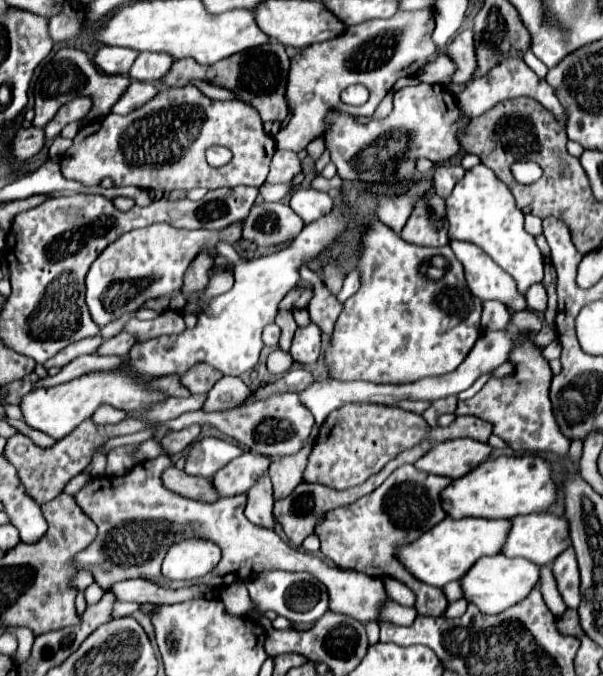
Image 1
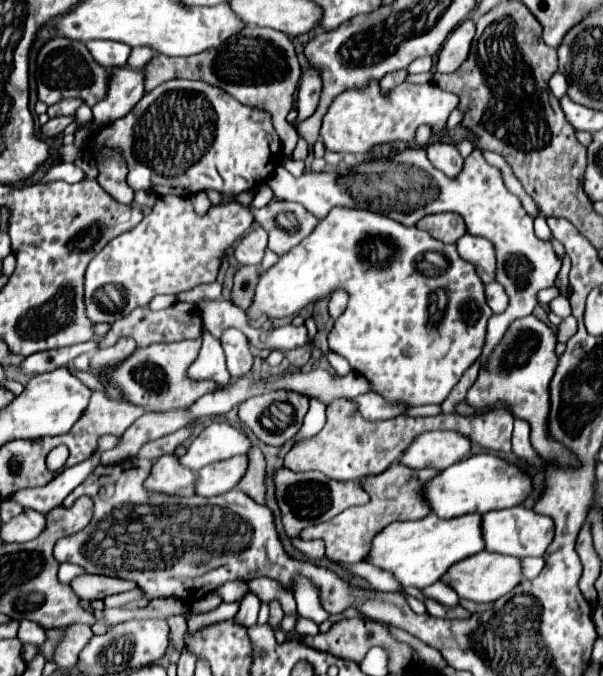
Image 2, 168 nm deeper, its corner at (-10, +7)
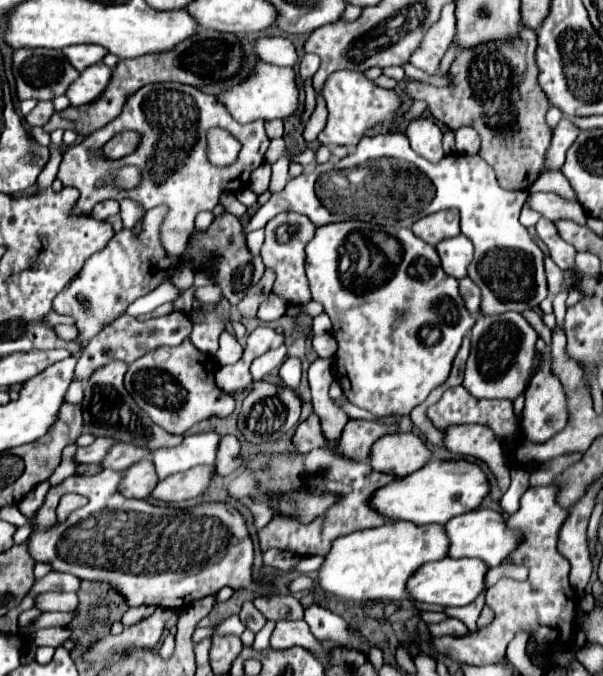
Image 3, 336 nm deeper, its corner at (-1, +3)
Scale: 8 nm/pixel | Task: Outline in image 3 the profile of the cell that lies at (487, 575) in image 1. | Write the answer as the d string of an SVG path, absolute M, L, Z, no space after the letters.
M438 559L434 563L424 563L424 567L418 567L418 571L414 571L414 575L410 575L410 579L406 581L406 591L416 603L464 607L472 603L484 589L486 569L488 567L480 559Z

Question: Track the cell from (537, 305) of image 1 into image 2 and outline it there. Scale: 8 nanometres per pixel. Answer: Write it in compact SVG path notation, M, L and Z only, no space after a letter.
M565 295L555 297L555 299L549 303L549 309L551 309L555 315L563 317L563 319L571 315L571 307L569 307L569 301L567 301L567 297L565 297Z

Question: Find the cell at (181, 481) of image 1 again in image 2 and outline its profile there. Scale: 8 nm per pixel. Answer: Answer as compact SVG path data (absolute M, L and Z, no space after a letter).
M163 455L155 463L145 487L149 491L189 497L195 493L195 473L179 463L179 455Z

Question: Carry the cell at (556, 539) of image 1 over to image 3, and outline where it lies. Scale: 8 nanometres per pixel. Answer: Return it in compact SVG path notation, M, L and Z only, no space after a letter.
M476 509L464 515L458 515L444 525L444 531L446 531L446 537L450 537L448 557L454 557L454 559L476 557L476 559L482 559L488 567L500 565L506 559L506 555L510 555L510 551L518 547L518 541L520 541L520 535L506 527L502 515L490 509Z

